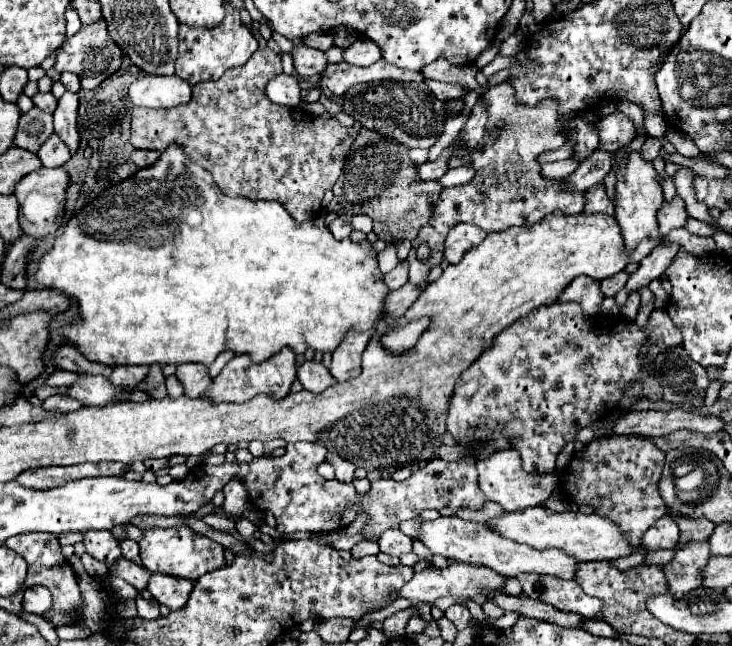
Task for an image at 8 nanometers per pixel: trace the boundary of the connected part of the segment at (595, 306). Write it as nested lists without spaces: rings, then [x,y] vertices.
[[[587,276],[575,278],[559,296],[559,302],[577,302],[581,304],[583,312],[587,316],[593,316],[599,312],[599,306],[603,302],[603,294],[599,290],[597,280],[589,280]]]

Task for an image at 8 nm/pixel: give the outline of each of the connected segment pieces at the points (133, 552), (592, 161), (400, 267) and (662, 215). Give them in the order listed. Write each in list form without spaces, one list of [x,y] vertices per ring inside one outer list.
[[[125,538],[125,540],[119,540],[119,546],[121,546],[121,552],[127,560],[133,560],[135,564],[141,564],[141,558],[139,558],[139,546],[137,542]]]
[[[597,150],[589,158],[585,158],[581,166],[569,176],[569,184],[573,190],[587,190],[599,184],[605,178],[605,174],[611,170],[611,166],[613,166],[611,154]]]
[[[399,262],[391,272],[383,276],[383,282],[389,286],[389,290],[397,290],[407,282],[407,272],[409,272],[407,262]]]
[[[679,196],[673,198],[673,202],[665,202],[663,210],[659,212],[661,236],[665,236],[671,228],[685,226],[685,220],[687,220],[687,212],[685,212],[685,204],[683,204],[683,200]]]

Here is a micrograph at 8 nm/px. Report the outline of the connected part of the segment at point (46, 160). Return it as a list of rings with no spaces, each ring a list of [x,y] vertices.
[[[51,134],[49,140],[39,148],[37,156],[43,162],[43,166],[57,168],[57,166],[63,166],[71,158],[71,152],[57,134]]]

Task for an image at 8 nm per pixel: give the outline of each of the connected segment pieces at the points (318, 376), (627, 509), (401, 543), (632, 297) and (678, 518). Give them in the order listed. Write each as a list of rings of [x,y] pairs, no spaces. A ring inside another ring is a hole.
[[[305,360],[297,370],[297,378],[303,384],[303,388],[309,392],[323,392],[325,388],[335,384],[331,372],[325,368],[323,362],[317,360]]]
[[[619,436],[593,440],[571,458],[561,476],[565,496],[575,504],[591,504],[597,514],[609,516],[627,532],[631,544],[639,544],[647,528],[665,514],[665,502],[659,496],[657,480],[665,454],[653,444],[649,436]]]
[[[399,528],[385,530],[377,542],[379,542],[381,552],[387,552],[391,556],[401,556],[401,554],[411,552],[411,544],[413,544],[413,540],[405,536]]]
[[[631,292],[629,294],[629,298],[627,298],[627,302],[625,302],[625,306],[621,308],[621,312],[629,318],[629,320],[635,320],[635,316],[637,316],[637,310],[639,310],[639,292]]]
[[[667,508],[667,514],[671,514],[673,520],[677,522],[683,542],[685,540],[709,540],[711,532],[715,528],[715,524],[707,518],[689,518],[689,516],[673,512],[671,508]]]

